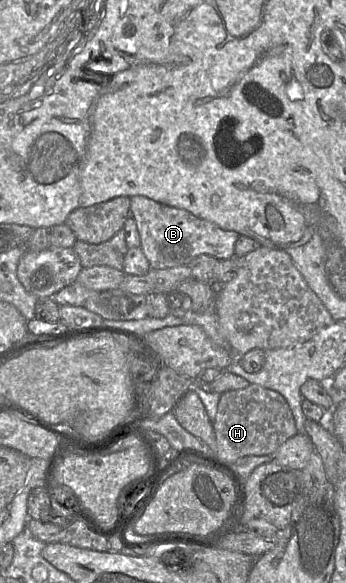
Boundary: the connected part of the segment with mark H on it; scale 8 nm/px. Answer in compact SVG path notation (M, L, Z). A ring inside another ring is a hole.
M258 384L221 394L212 423L217 442L217 458L230 464L245 456L273 455L289 438L298 433L286 399Z

